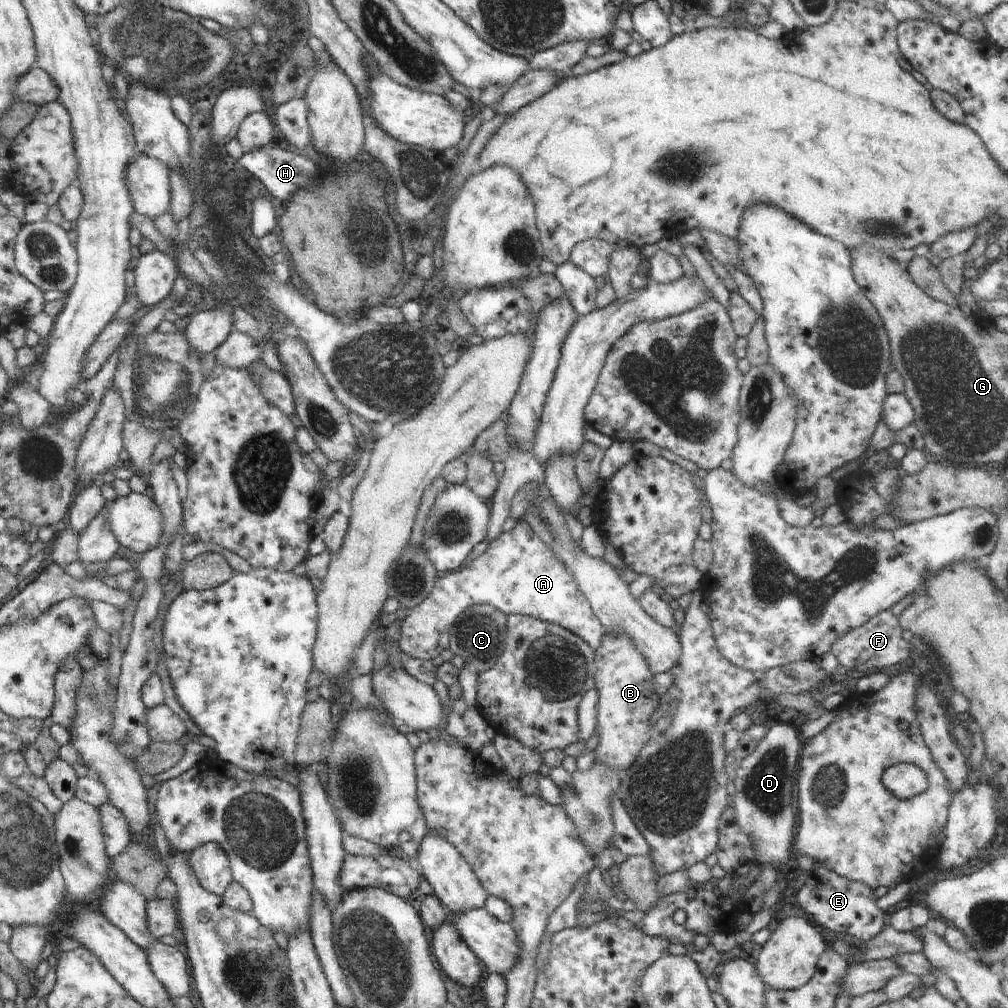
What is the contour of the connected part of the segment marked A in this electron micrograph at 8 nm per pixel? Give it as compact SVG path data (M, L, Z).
M522 519L513 530L500 533L466 568L437 577L428 598L400 620L401 636L396 644L412 658L431 661L449 648L448 630L456 618L478 603L495 606L505 615L521 614L561 626L577 634L593 651L605 633L572 573Z

